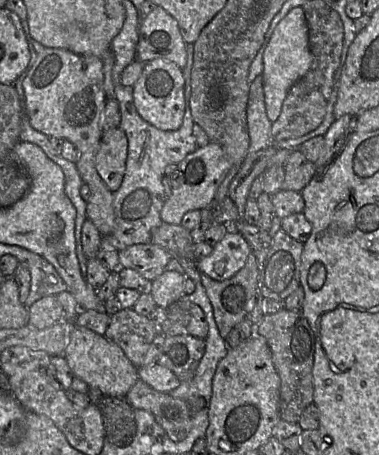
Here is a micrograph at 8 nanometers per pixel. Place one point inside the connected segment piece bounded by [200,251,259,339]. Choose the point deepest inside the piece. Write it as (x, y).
(232, 299)

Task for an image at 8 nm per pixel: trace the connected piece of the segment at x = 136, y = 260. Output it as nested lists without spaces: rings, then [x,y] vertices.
[[[153,243],[136,244],[118,253],[120,266],[133,269],[147,280],[154,281],[165,270],[172,257]]]

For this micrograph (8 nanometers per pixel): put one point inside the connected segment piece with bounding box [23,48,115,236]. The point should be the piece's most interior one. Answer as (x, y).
(65, 98)

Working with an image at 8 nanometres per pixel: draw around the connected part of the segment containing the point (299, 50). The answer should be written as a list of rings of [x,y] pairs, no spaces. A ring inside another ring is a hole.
[[[295,7],[278,23],[263,53],[264,101],[267,116],[272,123],[279,118],[290,88],[307,73],[311,64],[312,54],[304,10],[302,7]]]

